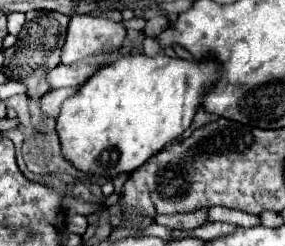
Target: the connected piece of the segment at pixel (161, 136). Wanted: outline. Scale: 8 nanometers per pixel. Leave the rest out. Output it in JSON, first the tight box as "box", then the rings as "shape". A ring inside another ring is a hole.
{"box":[56,54,218,178],"shape":[[[124,54],[114,64],[98,70],[86,84],[78,88],[74,96],[62,104],[56,118],[62,156],[74,168],[92,176],[116,178],[118,174],[130,174],[190,126],[196,108],[200,108],[204,90],[216,82],[218,74],[218,64],[214,60],[186,62],[168,56],[148,58],[144,54]]]}

